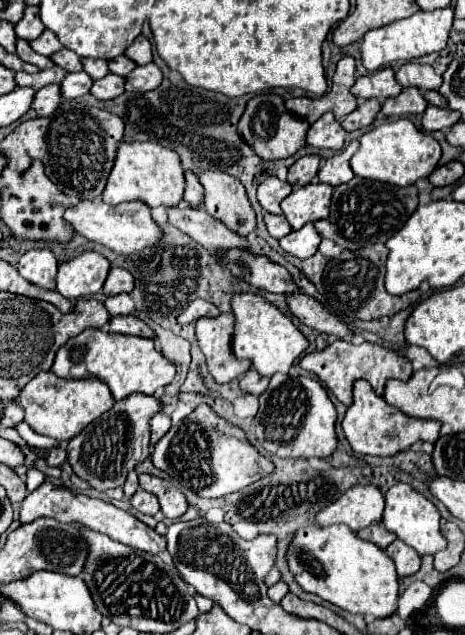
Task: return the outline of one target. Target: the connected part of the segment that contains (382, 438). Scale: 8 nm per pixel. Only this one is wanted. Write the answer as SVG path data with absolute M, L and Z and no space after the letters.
M364 379L354 381L354 403L348 407L344 421L342 421L342 431L350 443L350 447L356 453L362 455L396 455L398 451L408 449L412 443L418 439L434 443L440 435L440 423L432 419L412 419L406 417L400 409L390 407L382 397L378 397L370 383Z

